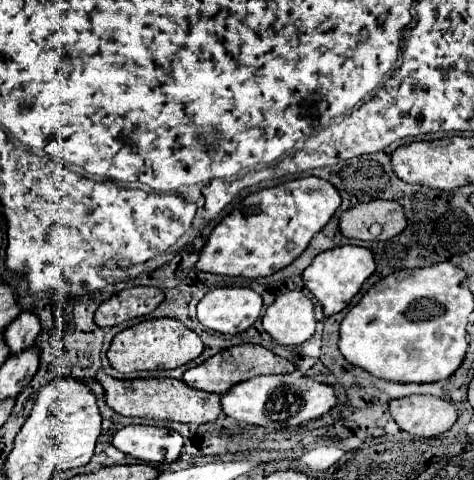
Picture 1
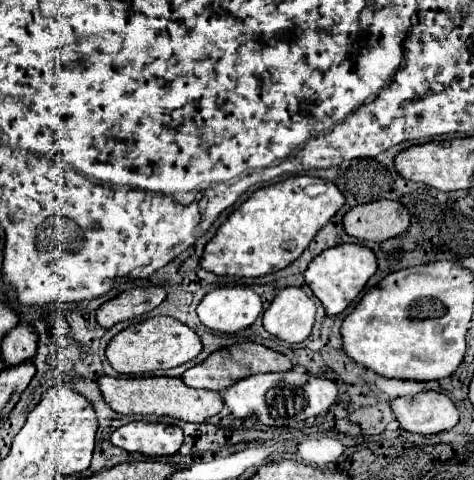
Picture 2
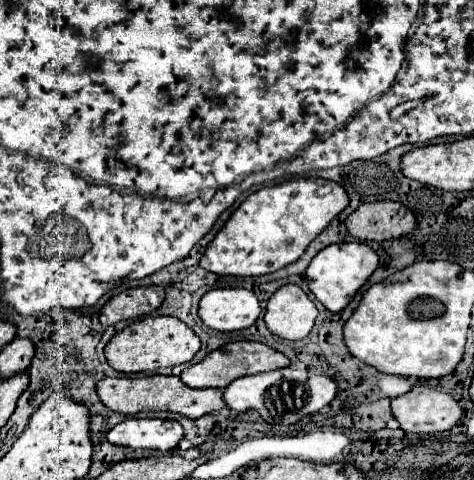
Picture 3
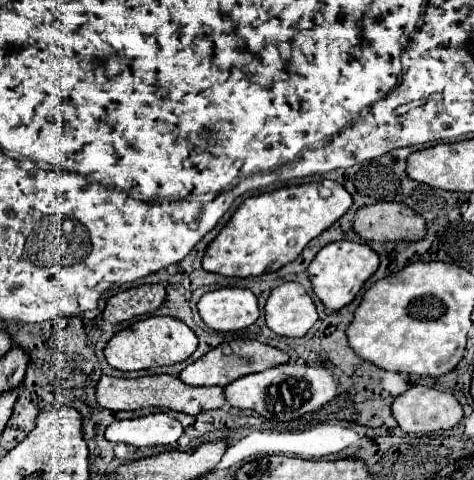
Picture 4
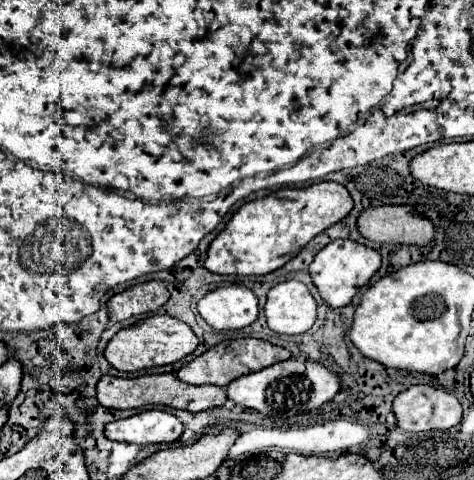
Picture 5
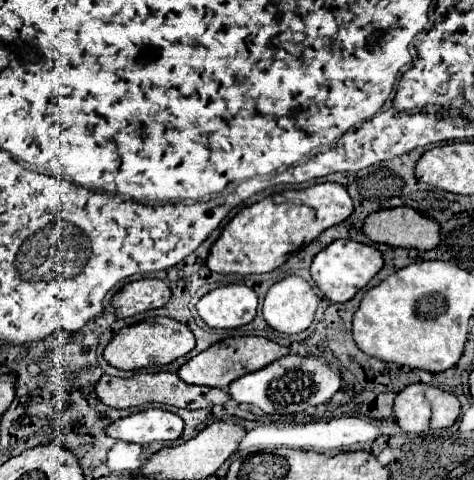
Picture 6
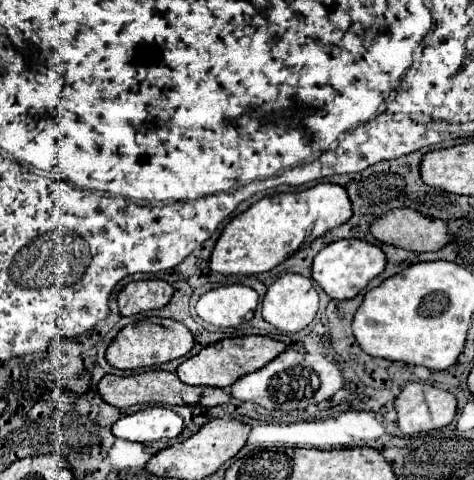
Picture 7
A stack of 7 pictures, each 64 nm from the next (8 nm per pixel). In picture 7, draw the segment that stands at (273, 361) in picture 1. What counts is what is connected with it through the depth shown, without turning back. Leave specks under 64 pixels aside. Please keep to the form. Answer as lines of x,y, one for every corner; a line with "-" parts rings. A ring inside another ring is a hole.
240,336
240,338
226,338
220,340
216,344
206,346
204,350
200,350
196,356
188,358
186,362
182,362
176,370
178,378
184,384
192,384
192,386
218,386
218,388
228,388
230,384
234,384
238,378
242,378
244,374
256,372
262,366
266,366
270,360
274,360
278,354
282,354
286,350
286,344
280,340
272,340
266,336

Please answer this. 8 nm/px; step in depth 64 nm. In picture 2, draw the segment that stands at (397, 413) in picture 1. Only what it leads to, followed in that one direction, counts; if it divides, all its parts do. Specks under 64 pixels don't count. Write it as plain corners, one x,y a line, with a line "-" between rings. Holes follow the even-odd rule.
420,392
390,400
392,412
400,426
416,434
436,434
458,424
456,404
442,392

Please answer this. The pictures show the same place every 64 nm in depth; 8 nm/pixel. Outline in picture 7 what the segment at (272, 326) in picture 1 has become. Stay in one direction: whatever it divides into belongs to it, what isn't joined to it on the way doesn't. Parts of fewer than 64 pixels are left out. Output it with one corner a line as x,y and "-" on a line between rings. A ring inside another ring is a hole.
282,274
266,292
262,302
264,320
282,332
306,328
318,312
318,292
312,280
300,274

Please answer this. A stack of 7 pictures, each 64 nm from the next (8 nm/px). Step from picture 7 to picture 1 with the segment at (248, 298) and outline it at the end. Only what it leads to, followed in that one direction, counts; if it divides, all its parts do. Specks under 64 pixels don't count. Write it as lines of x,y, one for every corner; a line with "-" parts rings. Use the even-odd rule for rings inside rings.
214,288
198,302
198,320
220,334
250,328
262,310
262,298
250,288

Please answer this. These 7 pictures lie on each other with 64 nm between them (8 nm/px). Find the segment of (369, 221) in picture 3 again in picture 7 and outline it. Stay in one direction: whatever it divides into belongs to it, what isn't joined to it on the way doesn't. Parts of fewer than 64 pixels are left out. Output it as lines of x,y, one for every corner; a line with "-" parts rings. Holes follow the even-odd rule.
408,208
388,212
388,216
372,224
370,232
376,240
410,252
438,252
450,242
444,220
428,218

